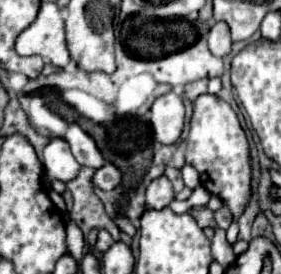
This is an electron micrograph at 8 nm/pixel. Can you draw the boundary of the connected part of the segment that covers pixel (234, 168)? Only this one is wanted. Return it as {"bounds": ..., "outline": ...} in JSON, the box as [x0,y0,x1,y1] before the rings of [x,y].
{"bounds":[185,93,253,243],"outline":[[[203,93],[193,101],[193,117],[189,125],[191,125],[191,131],[187,137],[185,161],[199,171],[201,185],[211,195],[217,195],[229,207],[233,215],[233,223],[227,229],[227,241],[235,243],[239,233],[237,221],[251,201],[253,169],[251,169],[251,149],[249,149],[247,135],[231,105],[211,93]]]}

